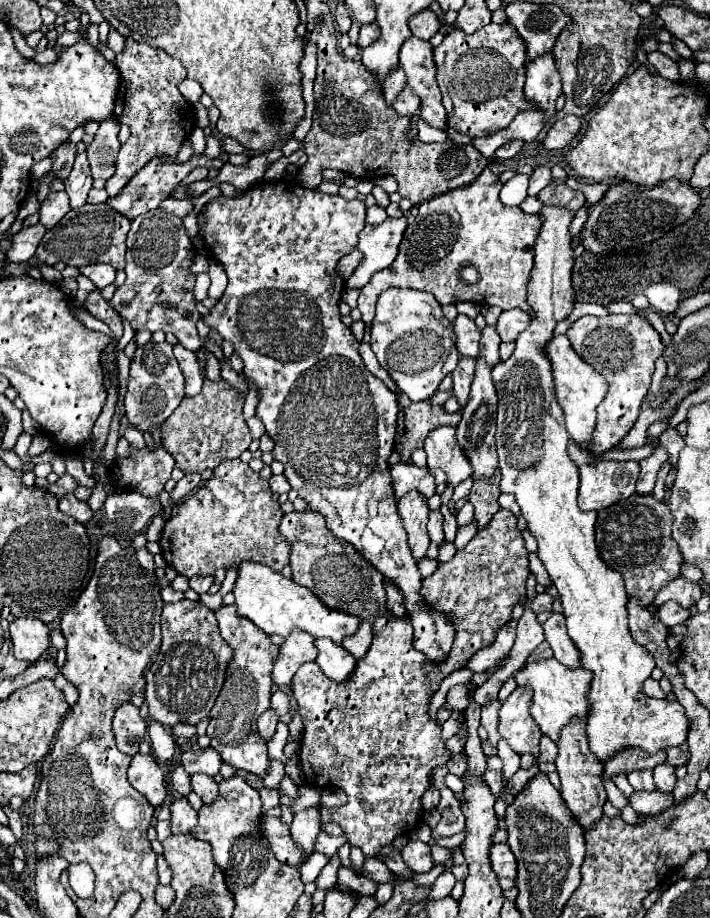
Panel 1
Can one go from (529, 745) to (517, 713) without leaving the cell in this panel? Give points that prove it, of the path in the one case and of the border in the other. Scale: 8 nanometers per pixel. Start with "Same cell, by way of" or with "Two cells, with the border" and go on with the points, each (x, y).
Same cell, by way of (525, 730)

